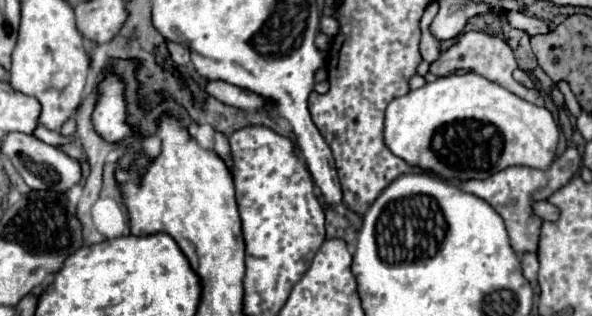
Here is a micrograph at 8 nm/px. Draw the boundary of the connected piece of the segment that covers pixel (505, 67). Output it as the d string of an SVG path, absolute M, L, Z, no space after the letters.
M470 31L470 33L464 33L458 37L458 41L448 49L448 51L442 51L442 57L438 61L434 61L430 65L430 73L442 77L442 75L450 75L454 69L470 69L472 73L478 73L502 87L506 87L508 91L512 91L514 95L534 103L534 105L544 105L544 97L536 91L536 89L528 89L524 85L520 85L514 77L512 77L512 71L516 69L516 57L512 53L512 49L504 43L504 39L500 37L492 37L488 33L476 33L476 31Z

